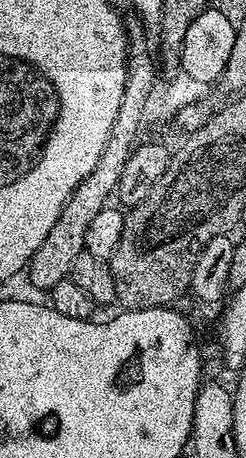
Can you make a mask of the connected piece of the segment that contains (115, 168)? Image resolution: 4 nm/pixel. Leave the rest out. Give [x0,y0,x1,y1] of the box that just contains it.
[28,19,158,291]

